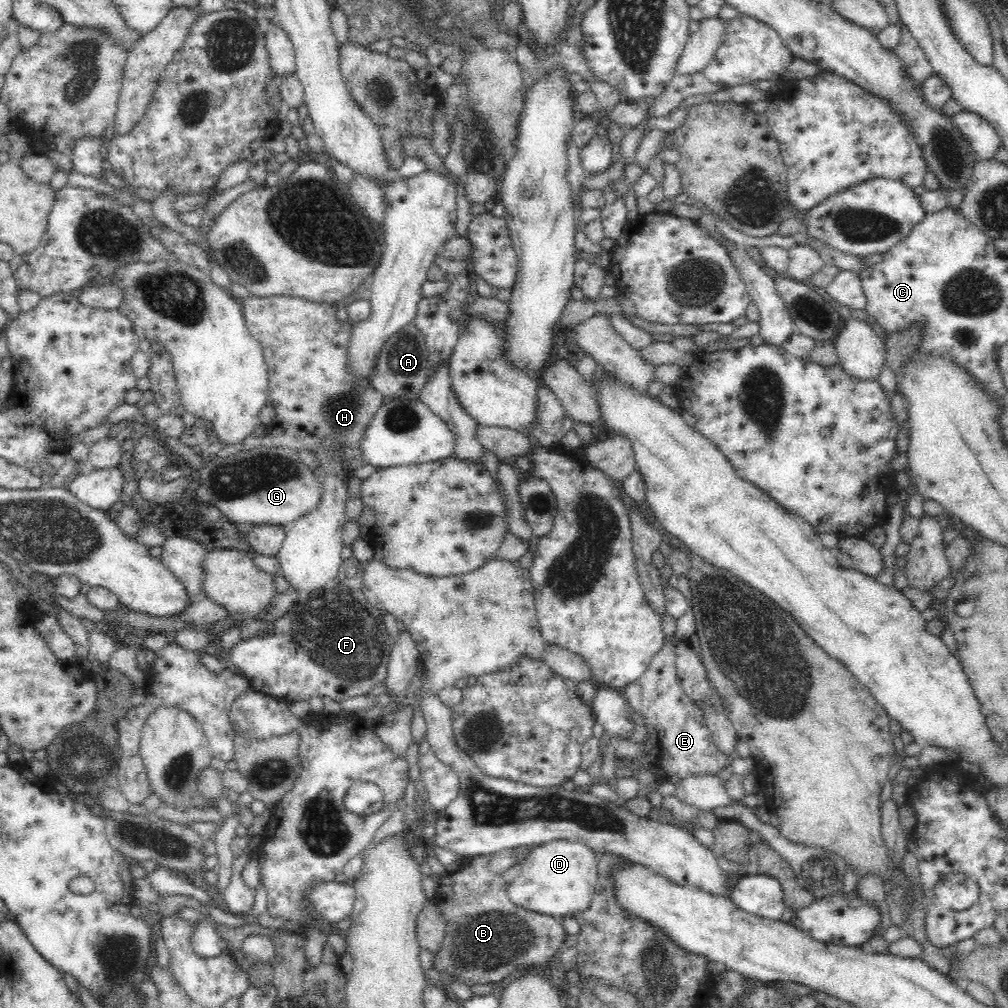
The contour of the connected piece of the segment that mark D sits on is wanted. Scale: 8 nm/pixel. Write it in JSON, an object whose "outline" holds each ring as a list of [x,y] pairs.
{"outline":[[[552,840],[527,848],[519,861],[520,875],[509,882],[510,900],[520,908],[554,918],[572,916],[590,906],[598,882],[598,854],[580,841]]]}

